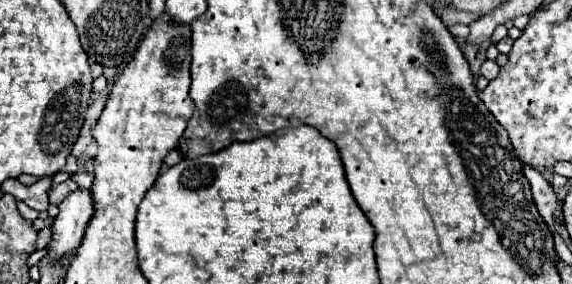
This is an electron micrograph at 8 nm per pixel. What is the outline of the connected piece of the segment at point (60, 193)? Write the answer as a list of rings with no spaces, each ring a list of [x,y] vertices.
[[[66,180],[66,182],[62,182],[62,184],[52,184],[52,188],[50,188],[50,192],[48,192],[48,198],[50,198],[50,204],[60,204],[72,190],[76,190],[78,188],[78,184],[76,182],[72,182],[72,180]]]

